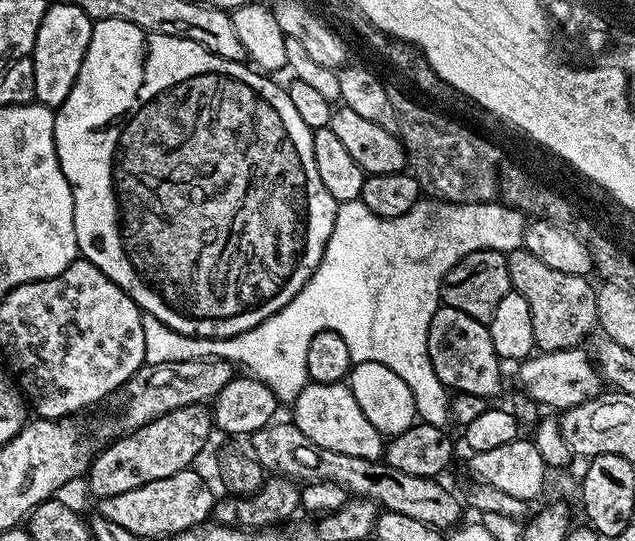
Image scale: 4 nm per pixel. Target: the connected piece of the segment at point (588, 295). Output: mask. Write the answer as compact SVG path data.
M514 251L508 254L509 279L512 288L523 294L527 299L527 307L531 307L531 327L535 331L535 346L542 353L554 353L564 349L575 349L582 344L581 340L592 329L598 328L597 323L597 289L589 286L588 276L580 277L563 271L555 271L547 267L539 259L535 259L528 251Z

